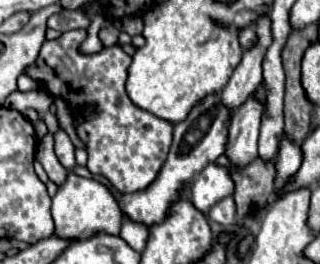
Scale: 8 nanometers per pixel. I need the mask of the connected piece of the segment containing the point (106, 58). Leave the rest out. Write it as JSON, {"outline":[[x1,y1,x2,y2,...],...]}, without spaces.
{"outline":[[75,29,65,31,57,39,47,39,39,51,39,59,35,59,31,67,25,67,23,73,35,79,53,97,61,97,63,101,67,101,71,111,83,117,83,123,77,125,77,135,85,143,89,153,89,173,109,179,109,183,117,191,143,191,143,187,149,187,155,181,155,175,159,175,159,167,163,167,163,163,167,161,167,147,171,147,171,131,175,129,175,125,163,123,163,119,155,119,155,115,147,111,139,111,139,107,135,107,135,103,127,99,125,83,127,67,131,65,131,55,127,55,121,45,103,47,99,53,81,53,81,43,85,37,85,29]]}

